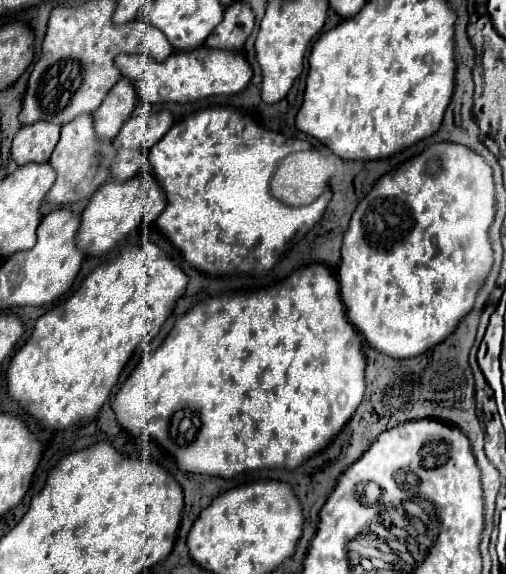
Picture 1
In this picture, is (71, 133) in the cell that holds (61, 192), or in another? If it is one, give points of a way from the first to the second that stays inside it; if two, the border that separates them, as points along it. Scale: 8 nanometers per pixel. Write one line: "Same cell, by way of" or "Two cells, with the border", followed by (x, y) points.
Same cell, by way of (63, 163)

